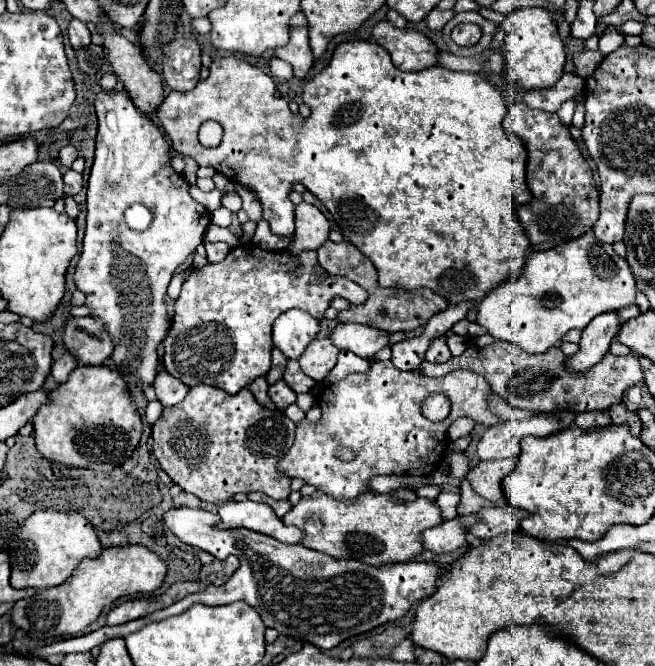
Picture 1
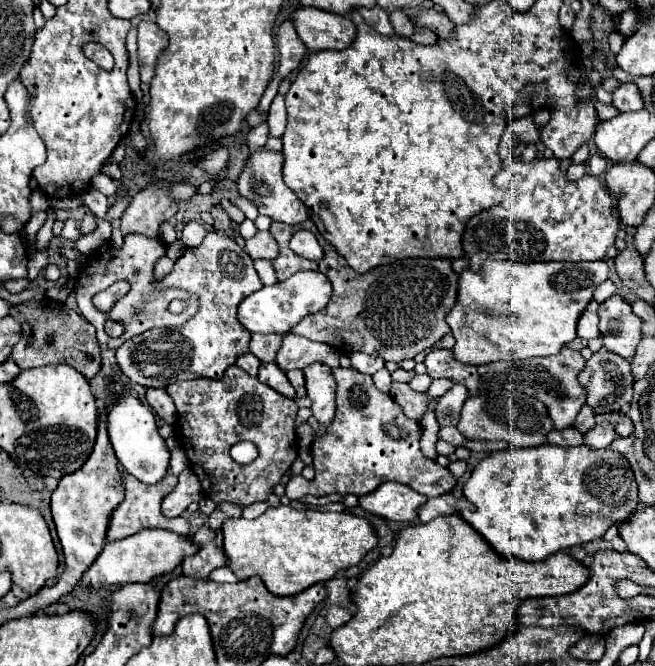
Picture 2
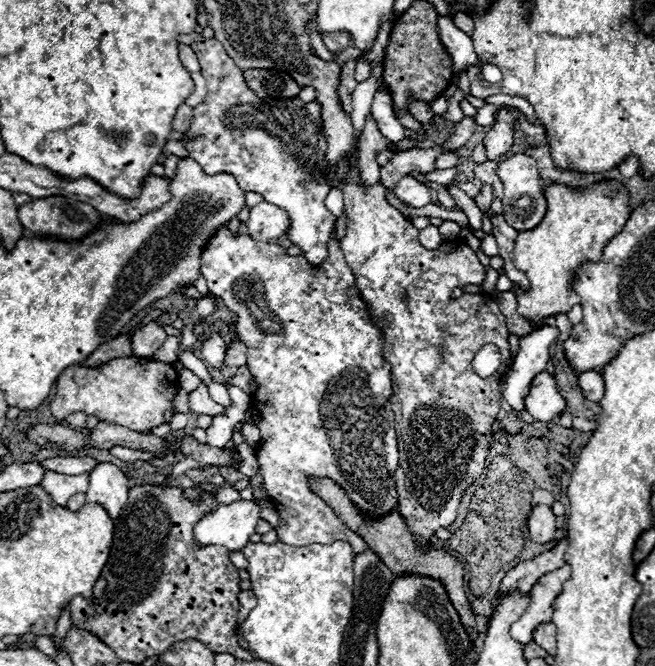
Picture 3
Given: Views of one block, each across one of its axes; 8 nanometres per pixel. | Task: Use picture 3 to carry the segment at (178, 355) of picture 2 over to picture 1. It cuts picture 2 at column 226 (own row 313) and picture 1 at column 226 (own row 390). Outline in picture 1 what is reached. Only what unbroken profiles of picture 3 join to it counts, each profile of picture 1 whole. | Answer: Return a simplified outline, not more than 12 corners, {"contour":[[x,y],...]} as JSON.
{"contour":[[238,246],[174,304],[166,370],[238,394],[270,370],[272,324],[368,292]]}

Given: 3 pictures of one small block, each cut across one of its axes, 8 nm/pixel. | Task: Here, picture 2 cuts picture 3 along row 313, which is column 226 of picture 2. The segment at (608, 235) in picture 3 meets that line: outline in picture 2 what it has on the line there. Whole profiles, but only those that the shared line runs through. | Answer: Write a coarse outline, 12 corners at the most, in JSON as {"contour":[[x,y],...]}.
{"contour":[[270,506],[222,526],[226,566],[276,596],[376,546],[366,518]]}

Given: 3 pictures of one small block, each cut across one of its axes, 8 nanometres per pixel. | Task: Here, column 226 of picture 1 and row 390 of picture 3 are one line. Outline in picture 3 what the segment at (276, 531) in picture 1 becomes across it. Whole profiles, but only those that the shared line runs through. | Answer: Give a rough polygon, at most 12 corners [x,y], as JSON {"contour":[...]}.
{"contour":[[542,326],[520,340],[502,398],[524,412],[530,382],[546,370],[558,328]]}

